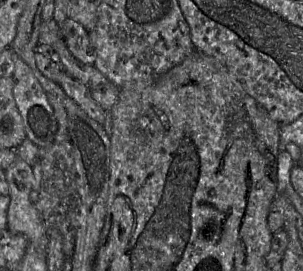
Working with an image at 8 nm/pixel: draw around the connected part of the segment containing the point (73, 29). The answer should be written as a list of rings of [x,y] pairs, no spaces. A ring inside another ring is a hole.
[[[68,17],[61,25],[61,31],[69,51],[77,60],[89,65],[95,63],[95,51],[89,32],[81,23]]]

